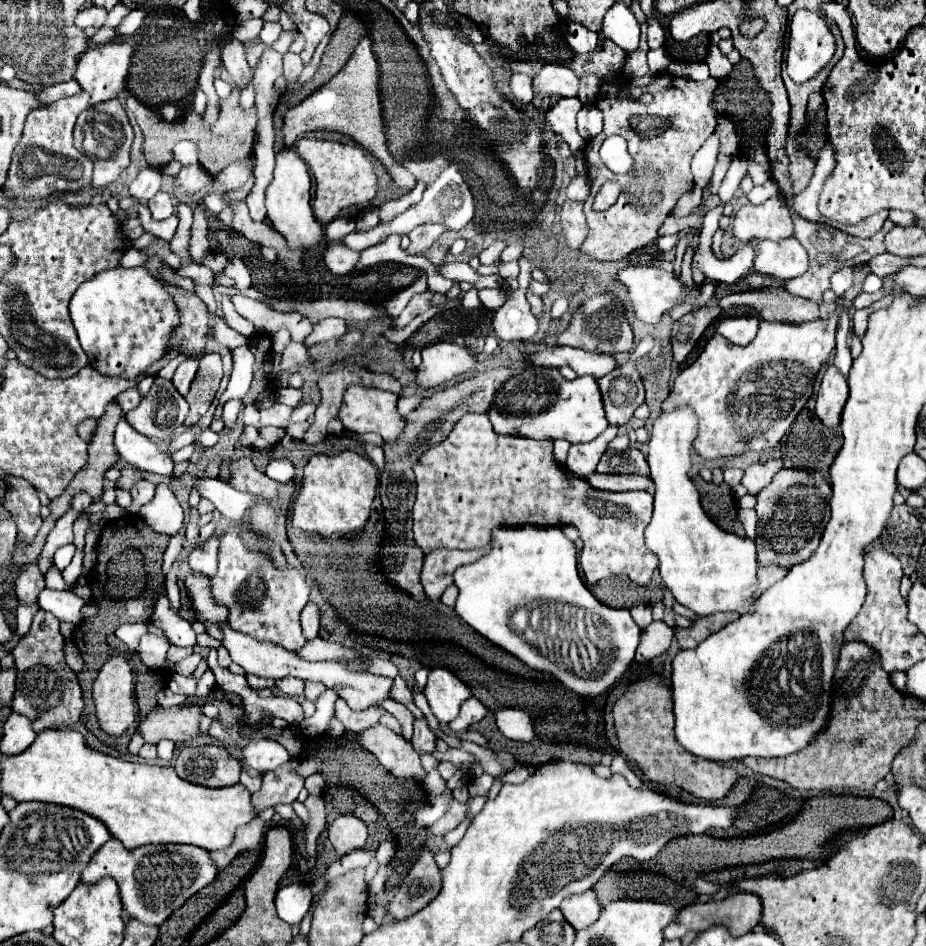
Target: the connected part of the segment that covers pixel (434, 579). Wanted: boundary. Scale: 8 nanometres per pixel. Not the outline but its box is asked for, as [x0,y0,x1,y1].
[422,544,490,600]

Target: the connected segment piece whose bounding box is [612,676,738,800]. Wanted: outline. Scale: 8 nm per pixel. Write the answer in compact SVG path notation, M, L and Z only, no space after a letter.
M660 676L634 682L626 690L626 694L616 700L612 712L620 750L628 760L636 762L646 780L664 788L680 788L702 800L718 800L726 796L732 784L738 780L738 774L732 766L696 758L694 754L688 754L688 750L678 746L674 738L672 696Z

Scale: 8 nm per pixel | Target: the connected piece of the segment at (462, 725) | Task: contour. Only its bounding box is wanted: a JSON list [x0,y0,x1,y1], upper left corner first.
[450,698,486,732]

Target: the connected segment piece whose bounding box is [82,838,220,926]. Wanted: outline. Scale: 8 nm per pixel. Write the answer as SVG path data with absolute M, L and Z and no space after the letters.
M108 840L90 860L82 874L82 882L96 882L104 876L112 876L118 882L122 904L130 918L138 918L144 924L160 926L174 910L178 910L190 896L208 886L218 866L204 848L188 844L148 844L136 850L126 850L120 840Z

